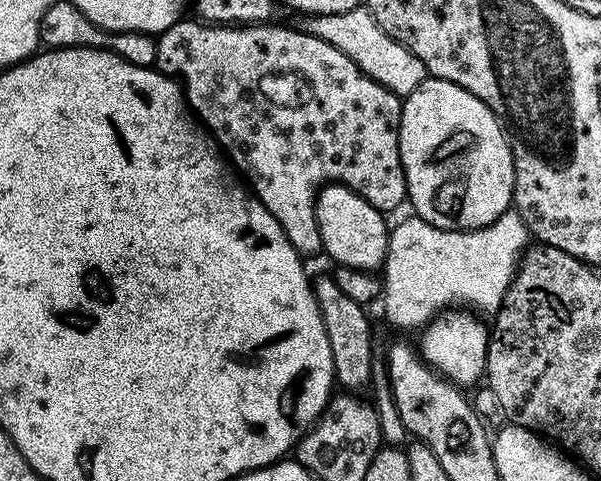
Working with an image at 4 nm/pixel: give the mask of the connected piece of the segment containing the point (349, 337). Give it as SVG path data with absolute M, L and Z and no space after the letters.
M332 275L312 277L315 302L319 306L319 314L323 318L323 326L327 330L327 342L331 342L331 358L333 359L333 375L336 383L350 394L360 393L360 388L369 384L373 376L373 328L369 325L366 305L353 301L348 294L343 294L333 281Z

